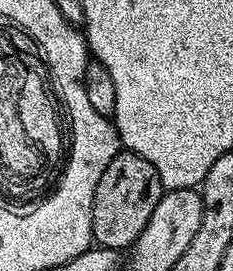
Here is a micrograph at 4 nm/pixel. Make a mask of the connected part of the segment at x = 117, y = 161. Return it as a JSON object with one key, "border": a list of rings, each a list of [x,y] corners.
{"border":[[[126,149],[120,150],[113,161],[109,161],[109,169],[101,173],[97,193],[93,193],[93,209],[90,211],[92,240],[98,246],[118,252],[130,248],[137,237],[141,237],[149,217],[153,217],[153,209],[157,209],[157,201],[161,201],[164,190],[157,169],[153,169],[145,157]]]}

